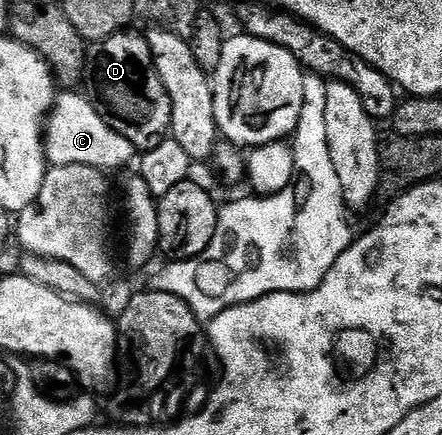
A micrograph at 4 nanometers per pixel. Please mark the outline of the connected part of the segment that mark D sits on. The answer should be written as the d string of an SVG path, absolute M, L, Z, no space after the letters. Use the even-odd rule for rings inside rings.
M132 28L119 30L114 36L101 42L93 42L87 47L84 55L83 85L88 86L86 97L94 104L98 116L102 116L102 120L106 120L106 124L114 128L118 136L126 136L134 149L143 152L158 148L158 144L162 144L162 140L169 137L172 129L172 109L170 96L152 63L148 39L143 33L135 34L134 31Z

